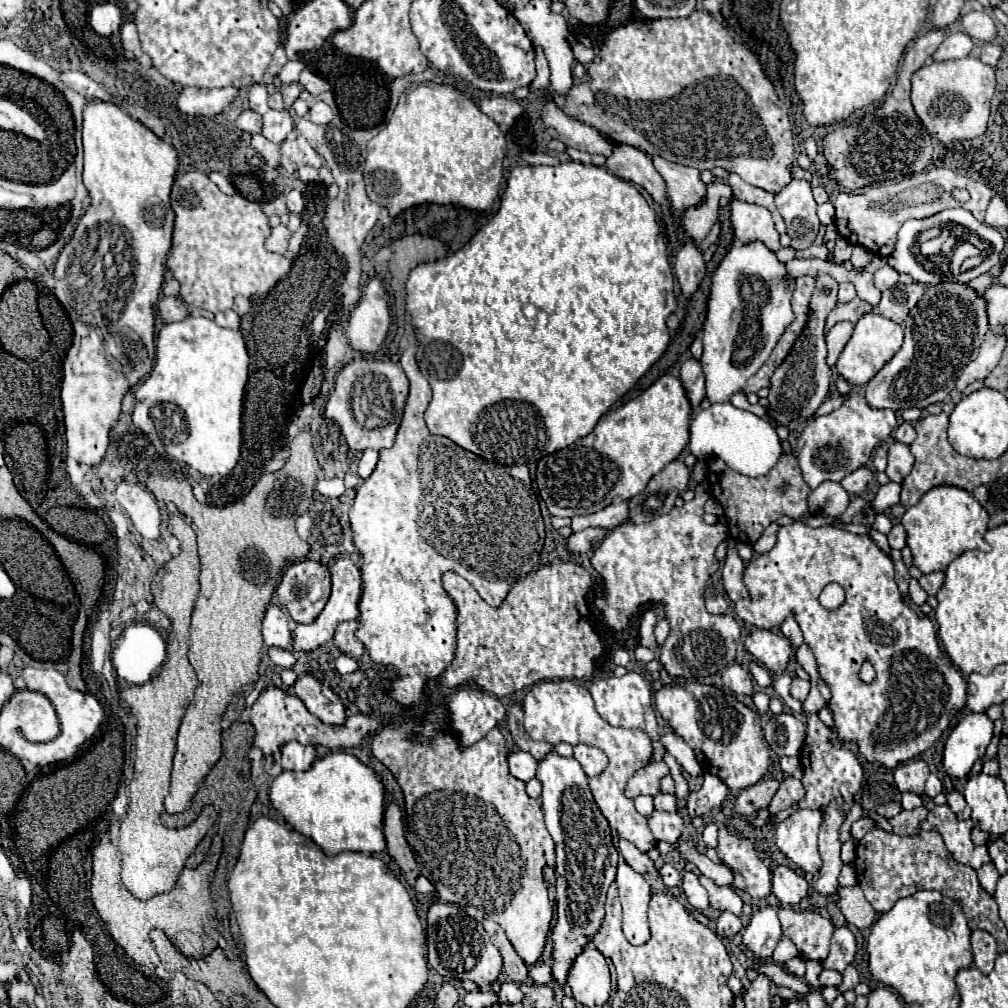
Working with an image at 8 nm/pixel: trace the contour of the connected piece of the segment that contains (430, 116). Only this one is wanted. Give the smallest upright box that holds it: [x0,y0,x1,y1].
[367,84,505,216]

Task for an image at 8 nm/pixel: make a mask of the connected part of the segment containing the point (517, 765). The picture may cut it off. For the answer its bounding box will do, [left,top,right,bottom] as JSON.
[509,752,537,782]

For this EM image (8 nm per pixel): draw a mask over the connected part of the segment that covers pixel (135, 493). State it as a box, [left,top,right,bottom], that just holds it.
[117,471,161,540]

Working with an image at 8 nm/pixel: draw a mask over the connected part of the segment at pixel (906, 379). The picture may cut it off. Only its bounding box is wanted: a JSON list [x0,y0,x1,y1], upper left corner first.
[865,282,989,412]

